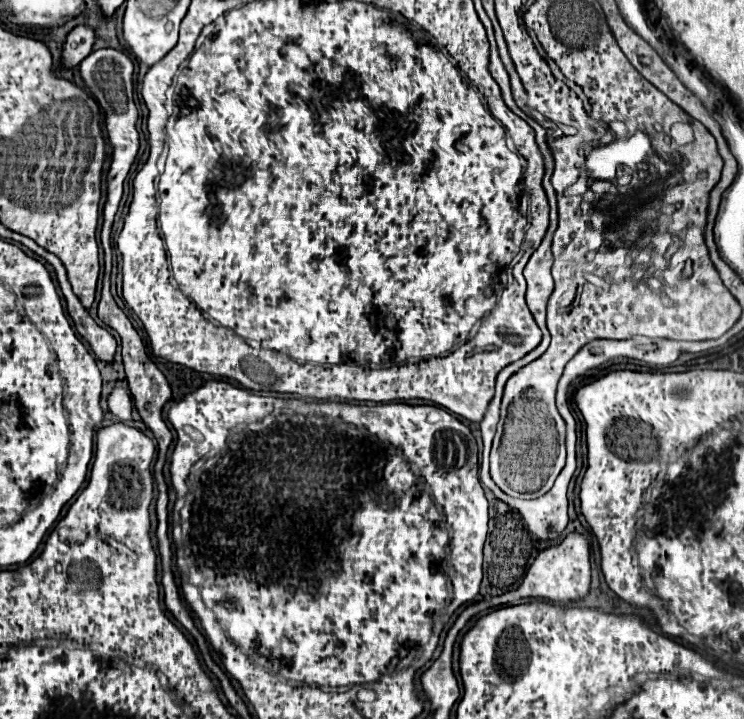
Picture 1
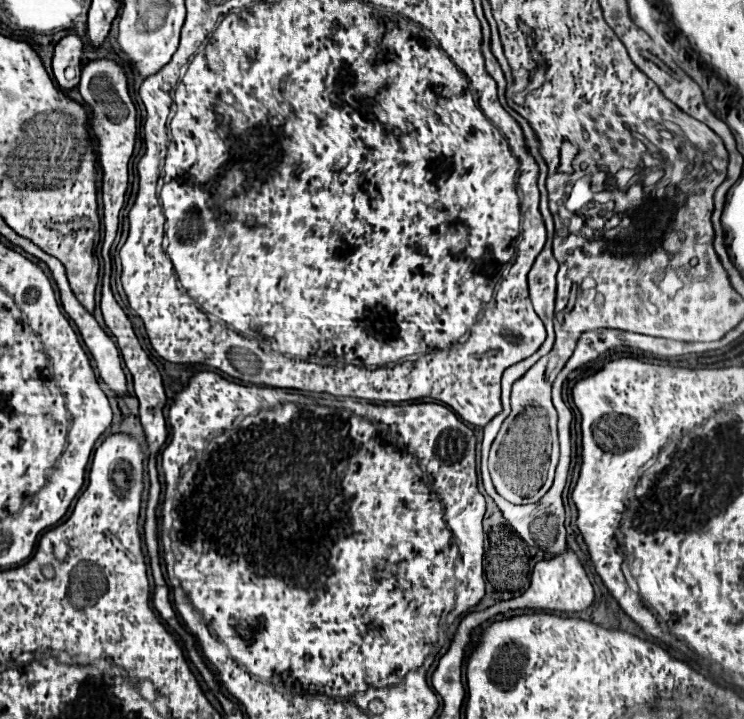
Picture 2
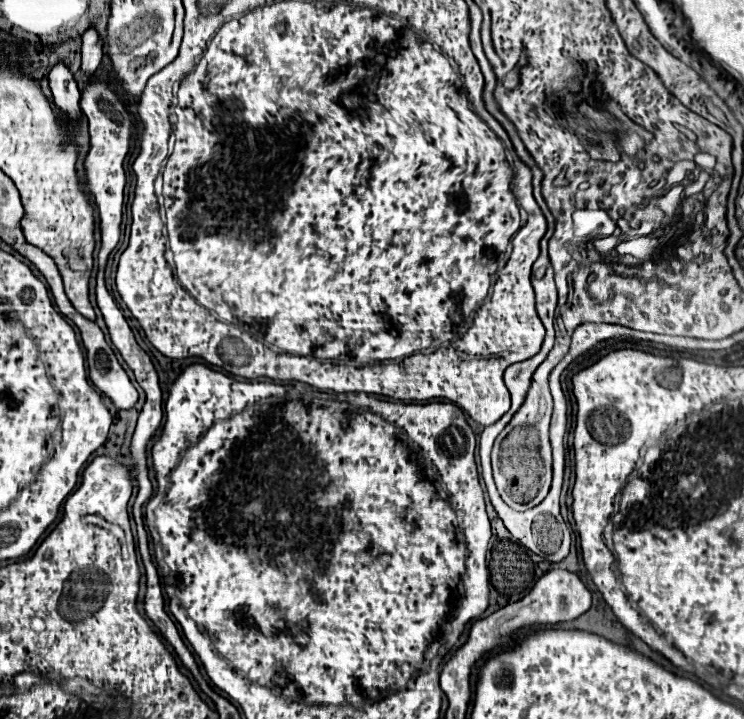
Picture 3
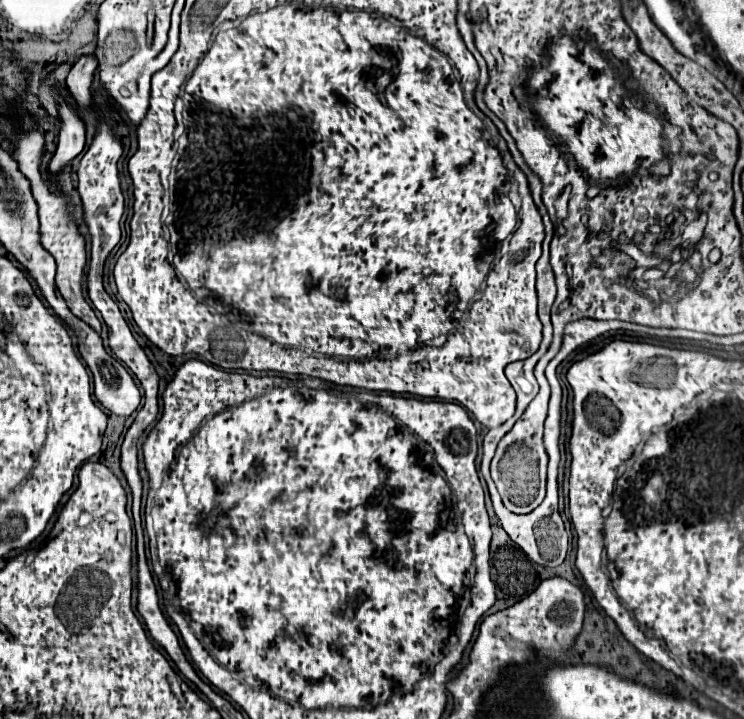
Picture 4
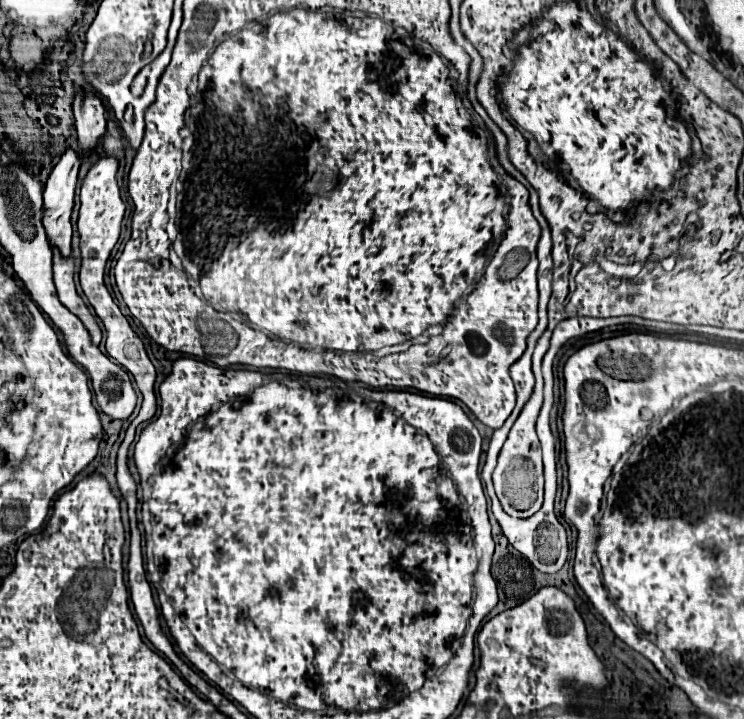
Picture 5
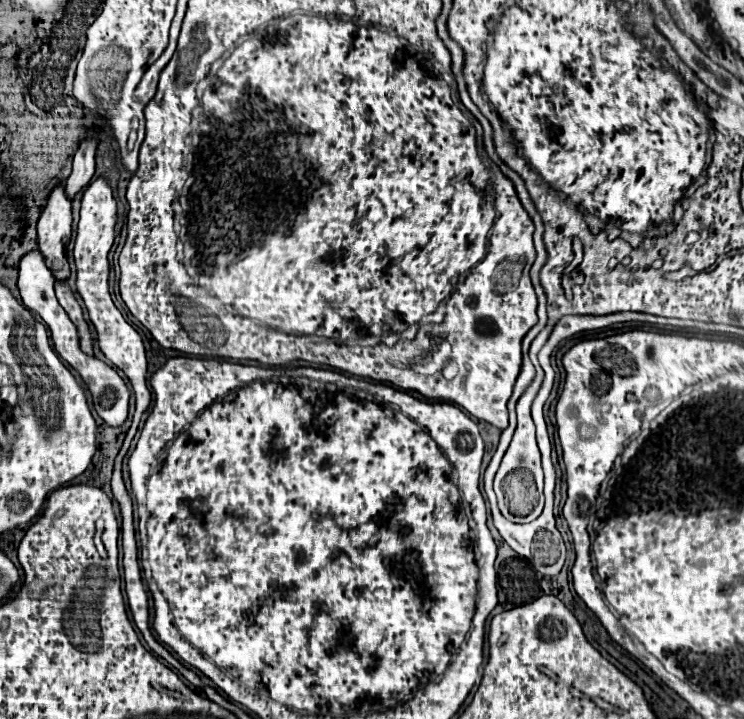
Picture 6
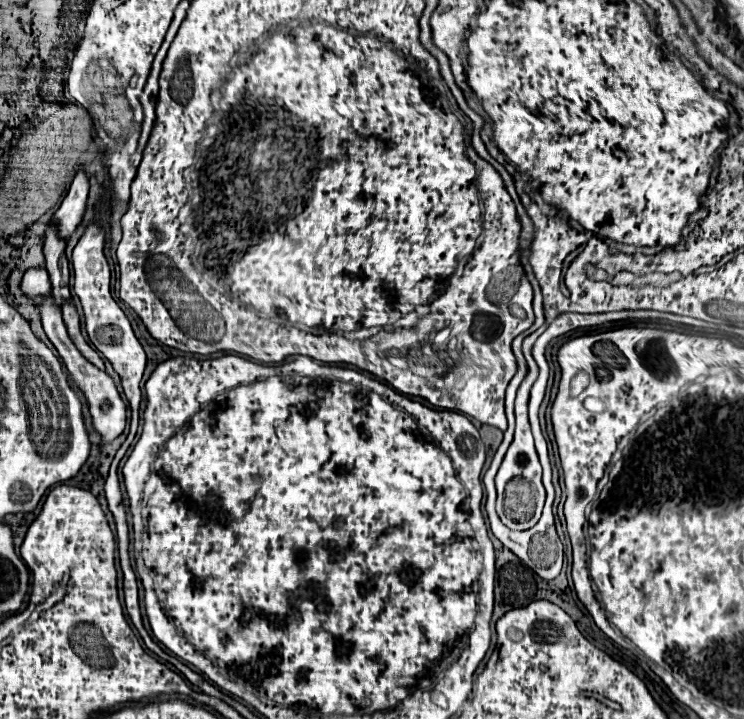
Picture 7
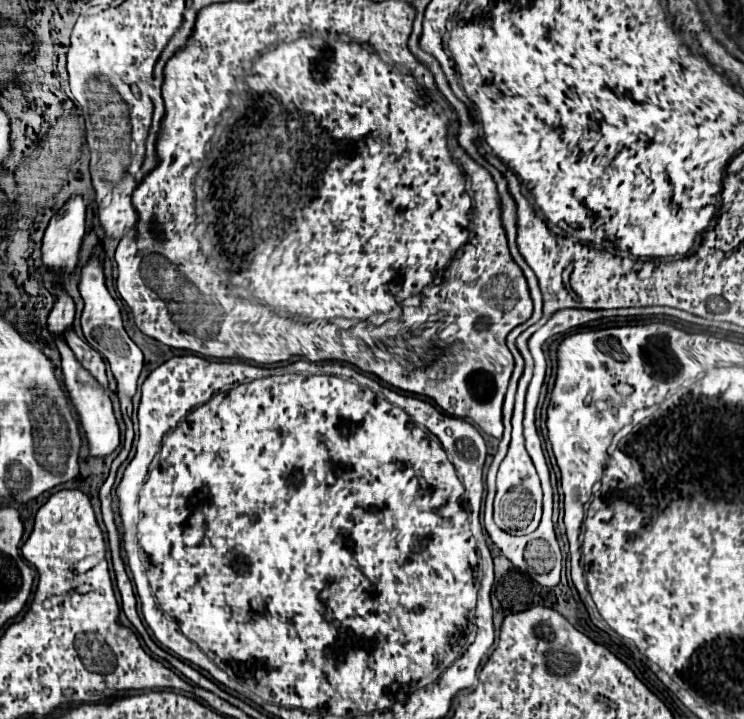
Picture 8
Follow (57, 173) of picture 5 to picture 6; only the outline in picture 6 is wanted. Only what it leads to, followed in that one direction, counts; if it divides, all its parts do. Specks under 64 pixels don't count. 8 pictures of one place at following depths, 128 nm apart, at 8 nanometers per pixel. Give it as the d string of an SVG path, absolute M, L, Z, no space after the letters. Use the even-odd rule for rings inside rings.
M58 186L42 210L38 220L38 246L52 270L54 278L64 282L70 276L66 246L72 234L72 202L64 196L64 186Z

